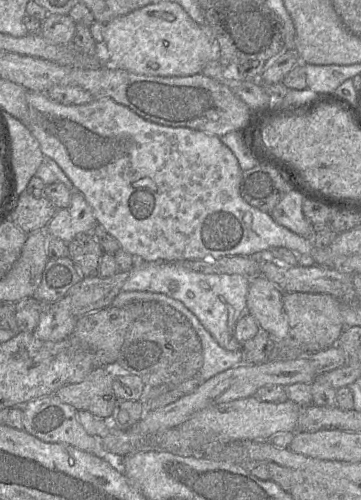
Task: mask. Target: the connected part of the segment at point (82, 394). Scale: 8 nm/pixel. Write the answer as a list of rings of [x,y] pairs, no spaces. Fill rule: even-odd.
[[[95,367],[82,381],[59,388],[55,394],[63,403],[110,421],[117,397],[113,378],[103,368]]]

